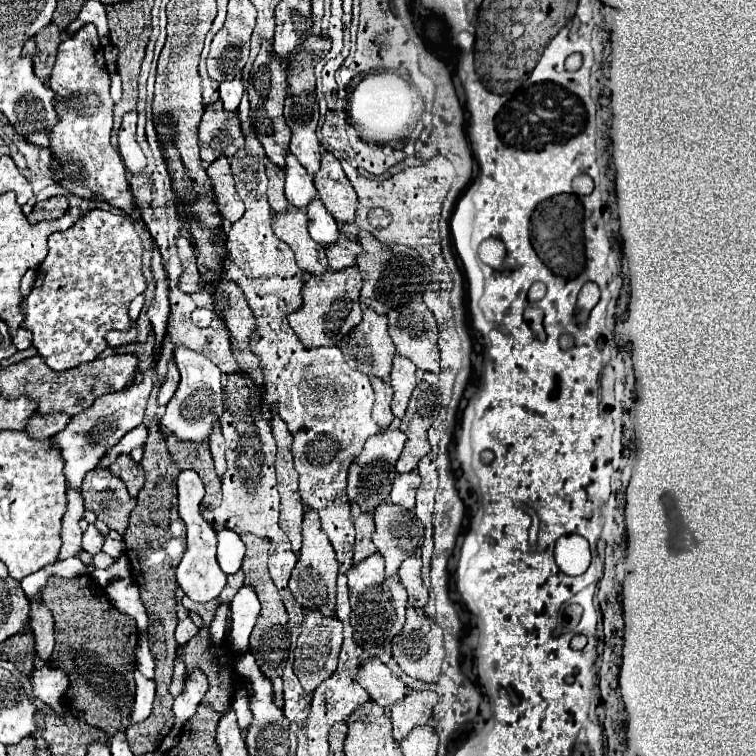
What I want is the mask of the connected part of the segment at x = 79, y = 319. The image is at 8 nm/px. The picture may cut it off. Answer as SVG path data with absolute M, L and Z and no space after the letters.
M93 209L67 231L53 233L49 237L49 255L39 265L33 291L25 301L23 327L33 333L33 347L51 369L63 371L97 359L107 349L107 331L127 331L127 327L131 327L127 315L129 303L147 287L141 271L141 255L143 243L135 233L133 223L121 215L103 209Z

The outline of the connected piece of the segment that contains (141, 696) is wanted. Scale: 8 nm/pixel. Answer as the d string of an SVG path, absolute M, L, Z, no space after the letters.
M135 671L135 683L137 683L137 691L135 691L135 705L133 705L133 713L131 713L131 723L141 723L151 713L153 699L156 695L156 683L147 679L145 675L141 675L139 671Z

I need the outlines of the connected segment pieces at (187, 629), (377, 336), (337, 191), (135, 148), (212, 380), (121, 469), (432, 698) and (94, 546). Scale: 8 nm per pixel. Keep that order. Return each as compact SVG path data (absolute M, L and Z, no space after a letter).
M187 617L187 619L179 621L177 631L175 631L175 641L177 641L179 645L185 645L193 635L197 635L197 631L199 631L199 627Z
M365 309L361 323L343 337L339 347L353 369L389 379L395 345L387 333L387 317Z
M323 153L321 169L313 175L313 183L325 209L335 217L337 223L355 221L357 195L343 173L339 159L333 153Z
M129 111L125 113L119 129L119 153L133 175L143 171L145 167L145 155L139 143L135 141L135 125L137 125L137 111Z
M187 347L175 349L175 365L181 373L181 381L173 399L167 403L167 411L161 417L161 425L171 429L171 433L181 441L195 441L195 443L207 441L213 423L219 421L223 413L219 367L213 361L209 361L205 355L195 353Z
M119 455L117 461L109 467L109 471L125 481L125 485L133 497L141 491L141 487L145 483L145 471L139 463L135 463L131 459L131 455Z
M409 689L407 695L399 703L391 705L393 737L401 741L409 735L413 727L425 725L433 715L435 703L437 703L437 693Z
M89 525L89 529L83 533L83 549L89 555L99 553L103 547L103 541L105 541L105 537L99 533L99 529L95 525Z

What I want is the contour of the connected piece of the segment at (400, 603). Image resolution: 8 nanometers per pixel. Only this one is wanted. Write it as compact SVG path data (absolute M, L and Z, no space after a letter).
M379 553L363 559L363 563L353 565L347 571L349 577L349 599L351 599L351 625L355 629L353 637L357 645L363 647L367 655L377 655L385 649L391 639L401 631L405 623L405 609L407 609L407 591L399 583L399 577L393 575L387 579L383 557Z

